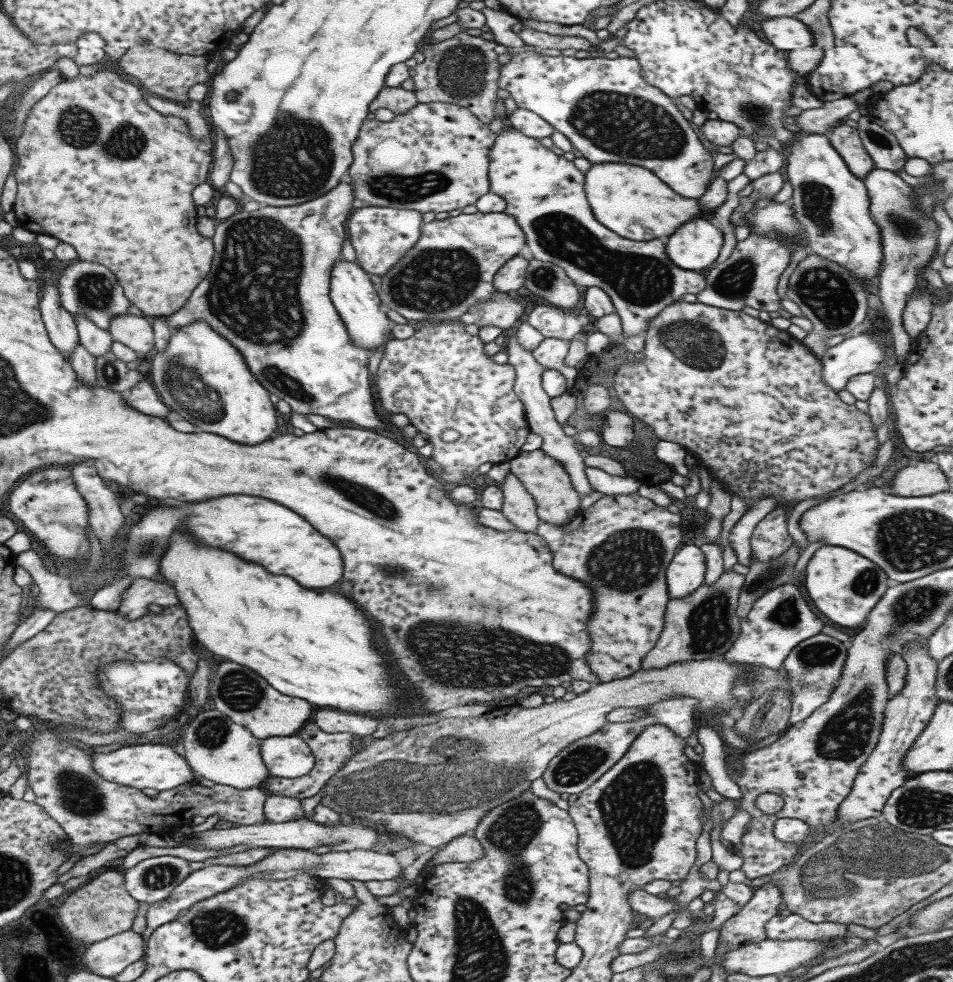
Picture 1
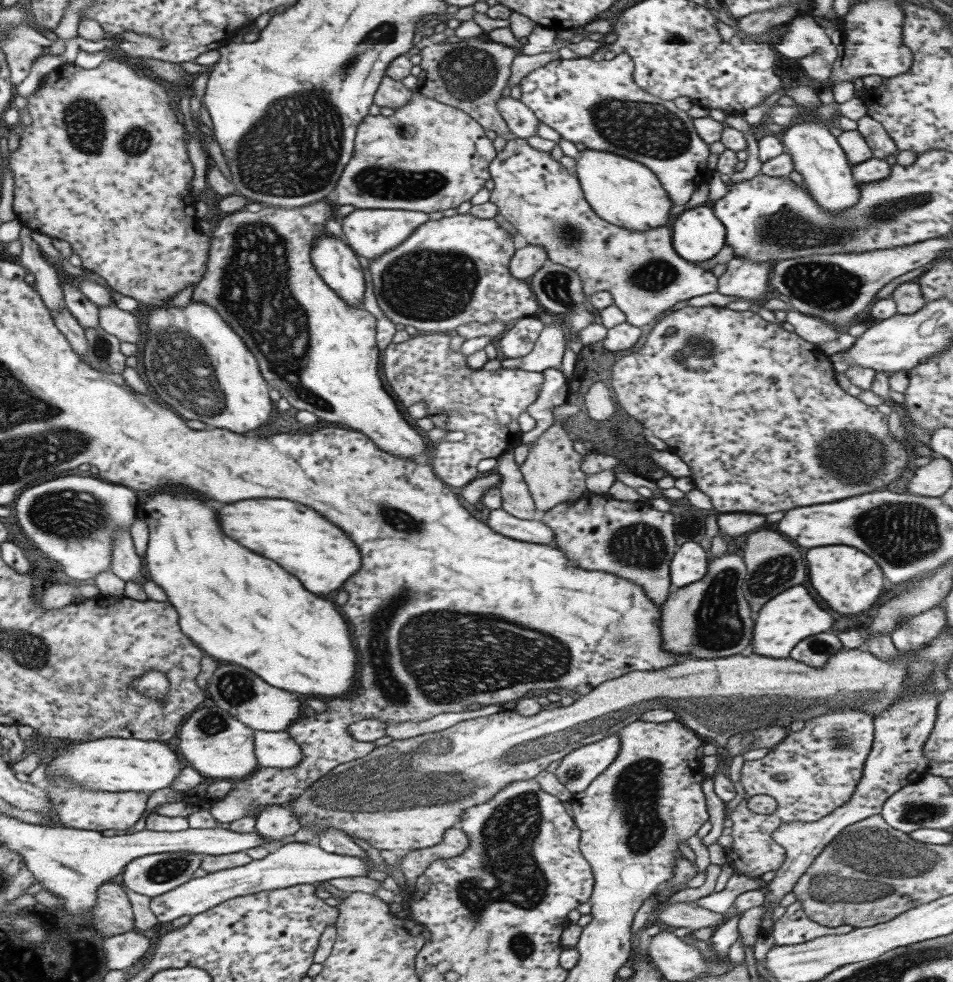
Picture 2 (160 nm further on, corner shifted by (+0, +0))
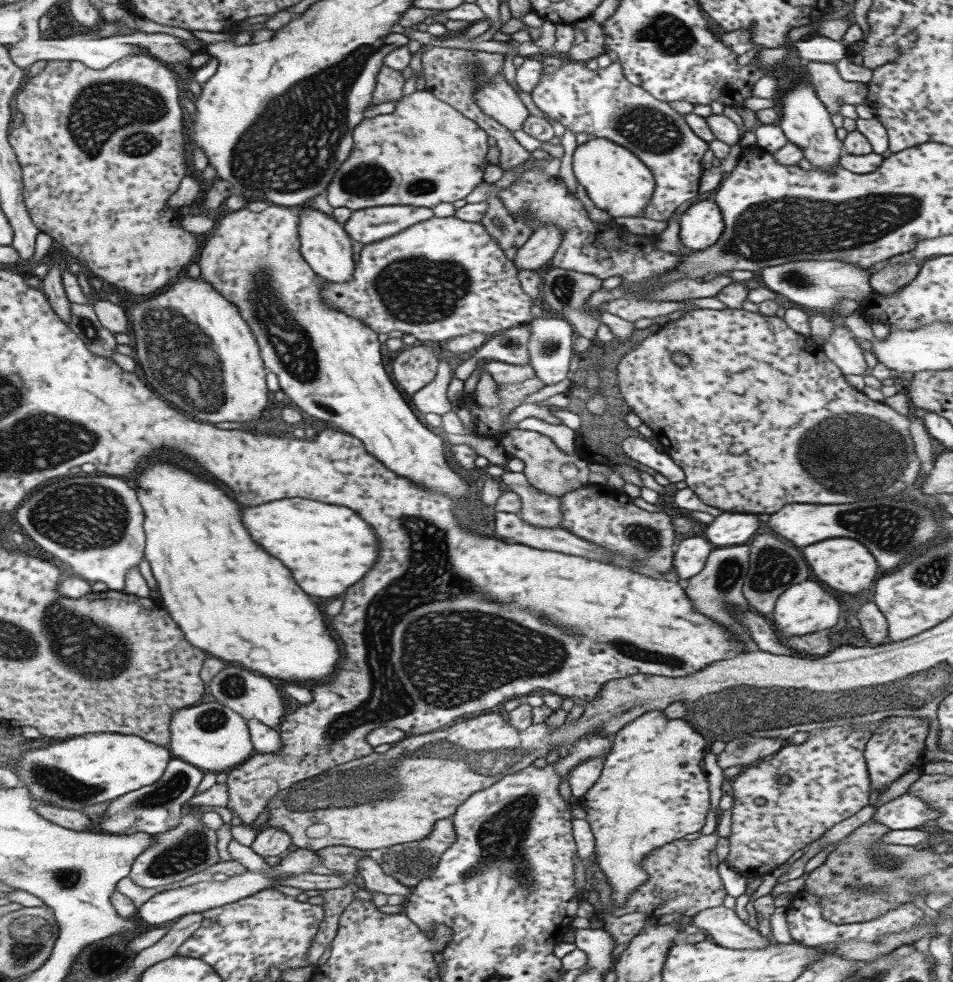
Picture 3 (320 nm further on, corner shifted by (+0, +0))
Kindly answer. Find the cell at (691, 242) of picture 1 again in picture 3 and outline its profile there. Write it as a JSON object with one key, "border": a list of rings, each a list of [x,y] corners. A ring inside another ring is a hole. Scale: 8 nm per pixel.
{"border":[[[707,198],[691,203],[678,218],[678,225],[680,244],[690,252],[713,246],[724,229],[719,207]]]}

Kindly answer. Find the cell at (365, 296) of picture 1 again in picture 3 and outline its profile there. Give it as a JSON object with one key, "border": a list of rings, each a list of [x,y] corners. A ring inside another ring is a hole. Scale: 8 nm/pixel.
{"border":[[[313,207],[298,209],[298,248],[303,260],[322,279],[332,283],[346,283],[352,279],[354,262],[349,235],[342,225]]]}

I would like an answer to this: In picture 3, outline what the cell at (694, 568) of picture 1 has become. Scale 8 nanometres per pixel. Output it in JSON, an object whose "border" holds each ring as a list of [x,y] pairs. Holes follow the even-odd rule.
{"border":[[[697,535],[681,540],[672,558],[672,568],[679,580],[685,582],[697,574],[713,547],[707,539]]]}

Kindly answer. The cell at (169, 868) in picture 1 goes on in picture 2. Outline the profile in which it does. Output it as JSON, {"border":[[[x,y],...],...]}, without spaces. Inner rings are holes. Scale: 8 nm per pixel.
{"border":[[[183,851],[140,856],[126,864],[118,879],[129,890],[151,898],[197,875],[202,857]]]}

